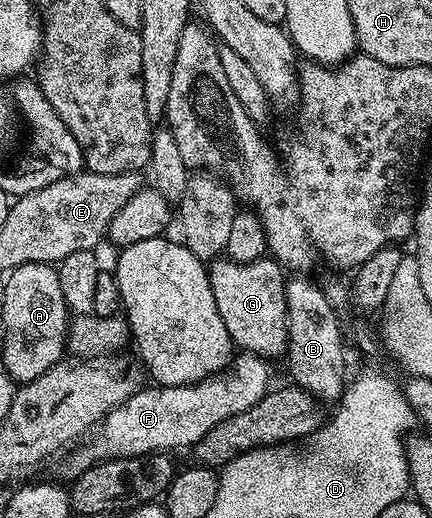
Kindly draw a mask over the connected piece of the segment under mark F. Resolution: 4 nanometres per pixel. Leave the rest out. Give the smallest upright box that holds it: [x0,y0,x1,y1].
[65,352,270,479]

